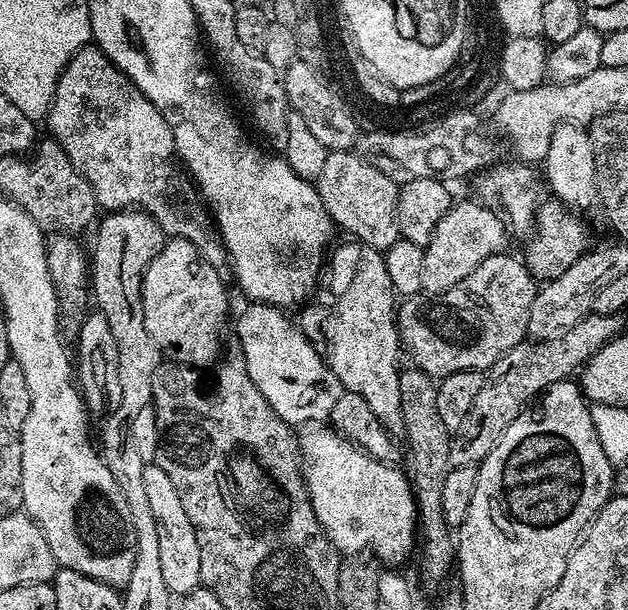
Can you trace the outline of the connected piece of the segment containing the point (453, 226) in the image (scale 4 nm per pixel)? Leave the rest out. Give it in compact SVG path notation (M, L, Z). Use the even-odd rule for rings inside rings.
M458 201L443 216L426 244L423 256L423 284L422 291L429 296L440 296L447 293L459 280L471 276L487 256L502 253L506 249L505 234L507 223L496 209L482 204L480 201Z

